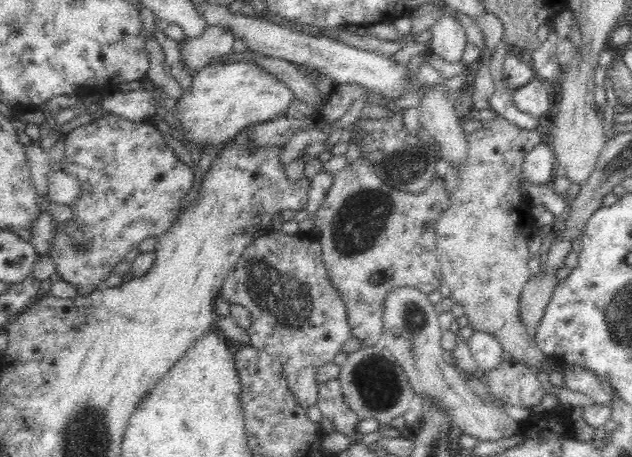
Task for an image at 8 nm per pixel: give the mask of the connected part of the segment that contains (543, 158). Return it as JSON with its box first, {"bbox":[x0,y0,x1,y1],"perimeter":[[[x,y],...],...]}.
{"bbox":[522,140,555,184],"perimeter":[[[548,140],[534,146],[522,164],[522,176],[533,184],[547,184],[554,180],[555,156]]]}

